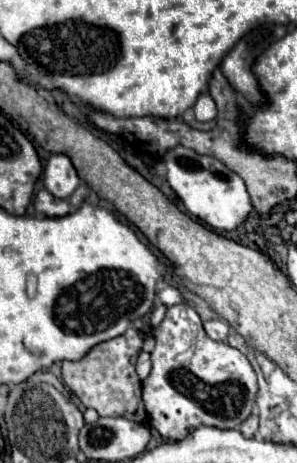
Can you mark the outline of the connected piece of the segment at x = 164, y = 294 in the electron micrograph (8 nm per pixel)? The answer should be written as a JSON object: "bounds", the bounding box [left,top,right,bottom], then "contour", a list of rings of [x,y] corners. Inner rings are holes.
{"bounds":[158,287,182,307],"contour":[[[162,287],[158,291],[158,299],[166,305],[166,307],[172,307],[172,305],[178,305],[182,301],[182,293],[176,289],[176,287]]]}

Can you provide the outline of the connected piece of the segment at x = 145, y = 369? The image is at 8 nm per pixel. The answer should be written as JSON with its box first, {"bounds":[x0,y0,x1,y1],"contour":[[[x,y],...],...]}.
{"bounds":[136,351,152,381],"contour":[[[142,351],[140,357],[138,357],[138,361],[136,361],[136,373],[138,373],[138,377],[144,381],[150,375],[150,369],[152,369],[152,365],[150,365],[150,353]]]}

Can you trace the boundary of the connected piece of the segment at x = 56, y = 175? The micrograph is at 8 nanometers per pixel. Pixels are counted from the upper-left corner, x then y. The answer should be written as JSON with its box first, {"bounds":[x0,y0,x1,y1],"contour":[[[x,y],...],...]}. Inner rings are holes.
{"bounds":[44,155,80,199],"contour":[[[52,155],[44,169],[44,187],[58,199],[66,199],[80,185],[80,177],[66,155]]]}

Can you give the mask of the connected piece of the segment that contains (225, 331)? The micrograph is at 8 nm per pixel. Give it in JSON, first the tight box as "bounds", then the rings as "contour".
{"bounds":[204,319,230,343],"contour":[[[214,319],[214,321],[206,321],[204,323],[204,329],[208,333],[210,339],[214,341],[220,341],[220,343],[226,343],[228,341],[228,335],[230,335],[230,325],[222,319]]]}

